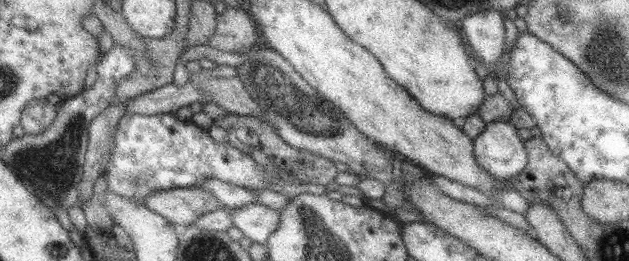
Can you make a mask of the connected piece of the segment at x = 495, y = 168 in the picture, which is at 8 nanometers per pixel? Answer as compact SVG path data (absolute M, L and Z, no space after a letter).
M508 121L485 123L483 130L473 139L472 148L476 165L482 171L489 173L496 179L509 181L511 177L524 169L527 162L527 153L523 146L523 140L518 137L516 130Z

